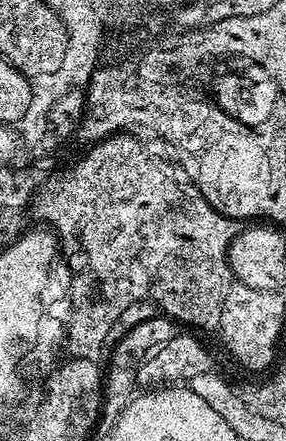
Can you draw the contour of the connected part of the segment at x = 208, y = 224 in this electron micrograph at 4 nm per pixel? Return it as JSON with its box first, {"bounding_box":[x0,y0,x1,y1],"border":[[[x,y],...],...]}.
{"bounding_box":[29,133,237,358],"border":[[[116,133],[110,135],[108,139],[100,139],[98,143],[90,144],[86,148],[87,152],[76,163],[71,163],[67,168],[63,167],[51,175],[35,192],[29,204],[30,210],[35,210],[36,217],[43,222],[40,224],[50,225],[53,228],[58,246],[61,248],[62,258],[63,255],[67,258],[67,267],[71,270],[72,275],[71,299],[75,302],[75,307],[70,308],[69,311],[69,315],[75,319],[75,323],[67,319],[71,325],[71,347],[75,347],[75,351],[79,351],[79,355],[87,355],[87,358],[99,358],[103,352],[110,355],[118,343],[138,323],[156,318],[159,312],[172,321],[178,321],[183,327],[184,325],[195,327],[203,332],[206,327],[211,327],[211,324],[218,319],[219,305],[223,302],[223,296],[227,291],[228,273],[224,256],[227,254],[231,240],[237,234],[236,220],[228,219],[217,209],[213,209],[213,205],[209,205],[209,201],[202,196],[200,188],[192,183],[174,162],[166,163],[161,156],[154,155],[141,140],[134,138],[139,137],[131,133]]]}

